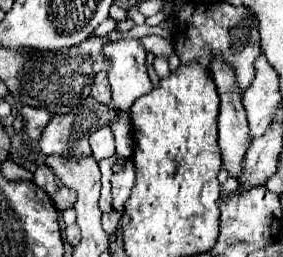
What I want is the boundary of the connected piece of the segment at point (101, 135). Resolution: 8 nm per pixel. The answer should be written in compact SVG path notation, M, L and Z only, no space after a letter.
M99 128L97 132L91 134L91 150L95 160L103 160L115 154L115 136L111 128Z

